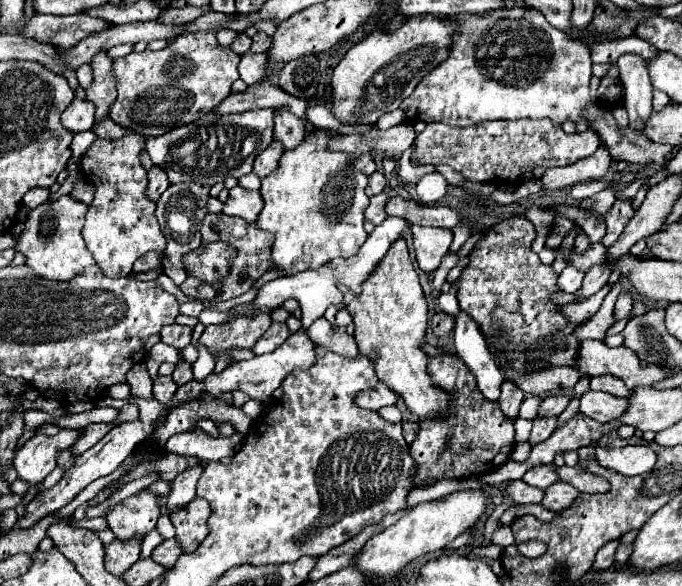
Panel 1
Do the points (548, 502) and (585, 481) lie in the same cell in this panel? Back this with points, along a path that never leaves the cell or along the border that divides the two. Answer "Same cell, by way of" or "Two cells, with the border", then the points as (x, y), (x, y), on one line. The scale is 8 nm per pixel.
Two cells, with the border (560, 481), (566, 482), (567, 484), (571, 484), (571, 486), (574, 486), (577, 490), (580, 490), (582, 493)

